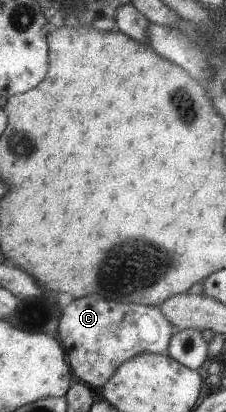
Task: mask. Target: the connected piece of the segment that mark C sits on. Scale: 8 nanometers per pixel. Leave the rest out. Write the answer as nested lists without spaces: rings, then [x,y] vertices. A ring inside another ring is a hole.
[[[96,293],[72,299],[60,311],[56,339],[65,352],[74,376],[90,388],[101,388],[112,371],[132,356],[165,352],[170,337],[178,331],[164,318],[157,306],[109,301]]]

